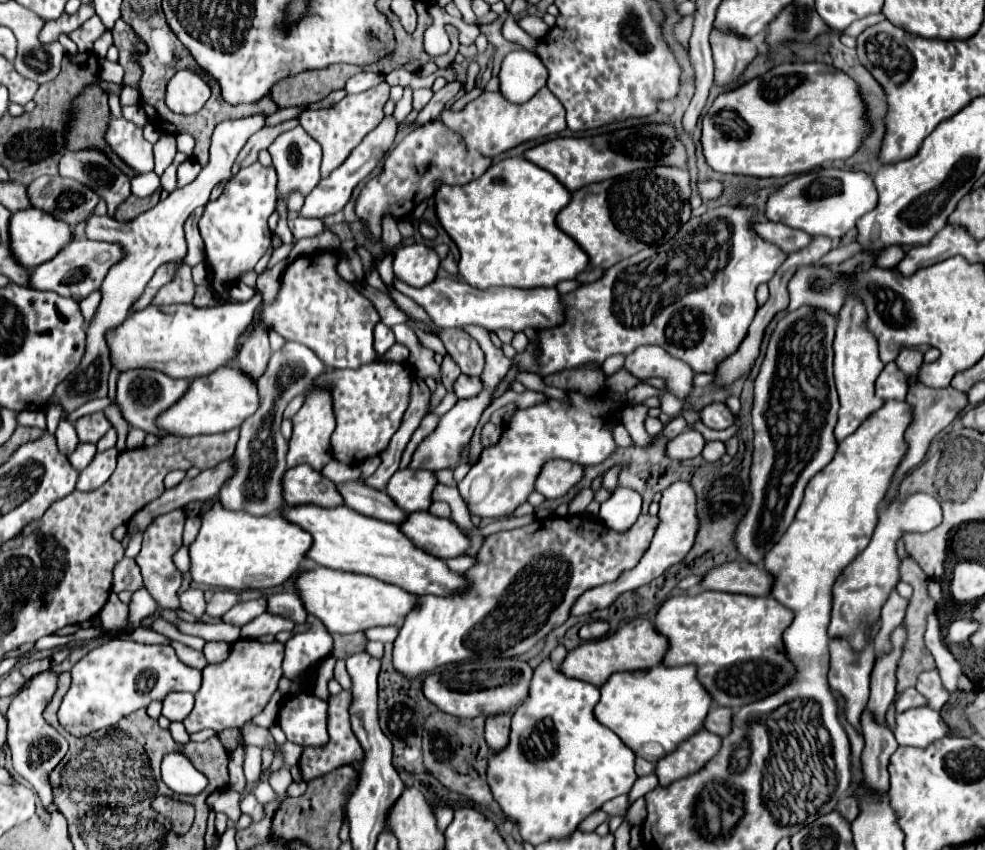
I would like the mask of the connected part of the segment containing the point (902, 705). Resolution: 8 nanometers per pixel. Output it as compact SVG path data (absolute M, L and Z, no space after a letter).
M914 687L906 689L898 699L896 699L896 711L902 713L902 711L908 711L908 709L914 709L914 707L926 707L928 701L926 697L922 697Z

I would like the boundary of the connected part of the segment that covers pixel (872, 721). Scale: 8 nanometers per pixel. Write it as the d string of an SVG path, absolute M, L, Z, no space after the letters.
M864 709L860 717L862 735L866 739L866 747L862 751L862 769L870 789L886 791L888 789L888 761L896 751L898 743L894 733L880 725L880 721L872 715L870 709Z

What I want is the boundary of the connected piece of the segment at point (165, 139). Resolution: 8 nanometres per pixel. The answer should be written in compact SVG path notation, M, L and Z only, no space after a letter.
M162 133L160 141L154 145L154 163L156 163L154 173L162 175L164 169L172 163L174 155L176 155L176 139L174 139L174 135Z

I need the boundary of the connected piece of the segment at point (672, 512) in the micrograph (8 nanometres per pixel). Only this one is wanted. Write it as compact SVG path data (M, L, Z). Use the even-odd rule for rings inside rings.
M676 481L676 483L672 483L670 487L666 487L666 489L662 491L658 521L660 521L660 523L658 523L658 527L656 527L652 545L650 545L650 549L642 555L640 563L638 563L634 569L624 571L614 583L606 583L606 585L588 589L588 591L576 601L572 615L586 615L586 613L592 613L592 611L596 611L596 609L606 609L606 607L610 607L610 605L618 599L618 595L622 595L622 593L626 593L626 591L632 591L632 589L638 589L638 587L642 587L642 585L648 585L650 581L654 581L656 577L660 577L666 569L670 569L672 565L680 563L680 561L690 553L690 549L694 547L694 541L696 541L696 535L698 535L700 521L698 521L696 491L694 491L694 487L692 487L688 481Z

